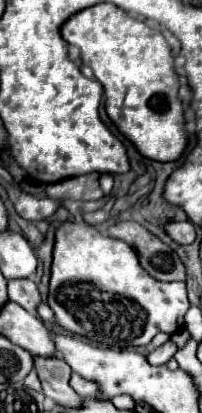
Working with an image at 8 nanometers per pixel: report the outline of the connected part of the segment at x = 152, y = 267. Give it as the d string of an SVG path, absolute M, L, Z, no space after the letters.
M118 222L108 228L108 236L130 244L136 250L142 268L156 280L186 280L186 266L180 256L138 222Z

